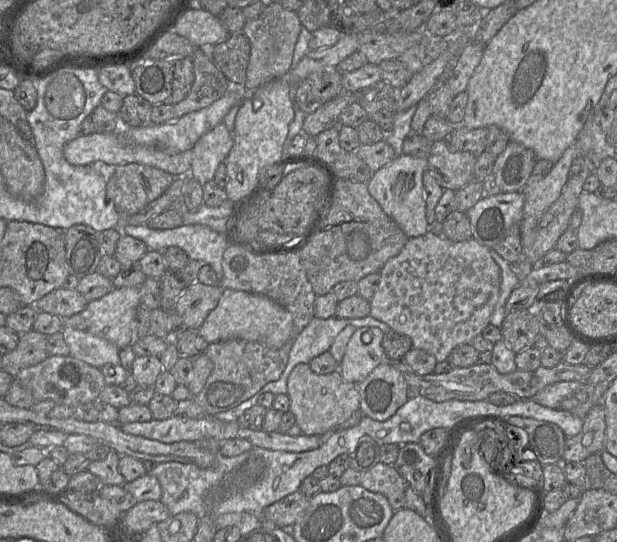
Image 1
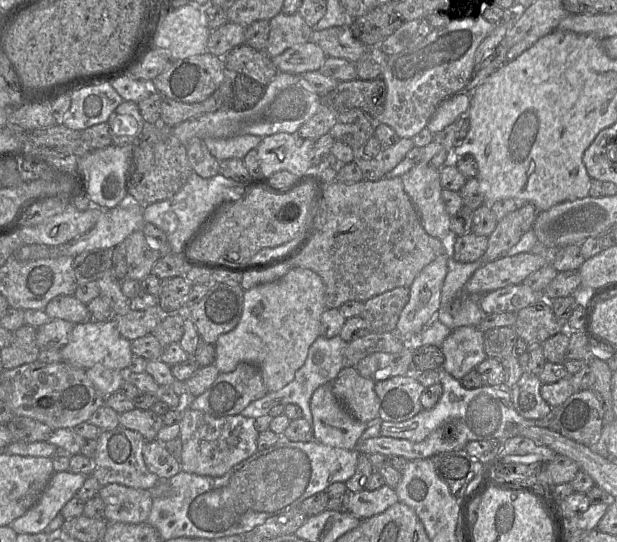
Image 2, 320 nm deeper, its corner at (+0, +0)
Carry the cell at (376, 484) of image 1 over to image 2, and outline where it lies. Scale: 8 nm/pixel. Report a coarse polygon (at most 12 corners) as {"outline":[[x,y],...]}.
{"outline":[[395,489],[351,493],[348,512],[360,520],[398,501]]}

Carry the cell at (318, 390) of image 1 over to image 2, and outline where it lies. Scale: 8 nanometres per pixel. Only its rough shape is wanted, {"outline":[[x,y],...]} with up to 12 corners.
{"outline":[[344,367],[331,386],[357,420],[378,417],[375,382]]}

